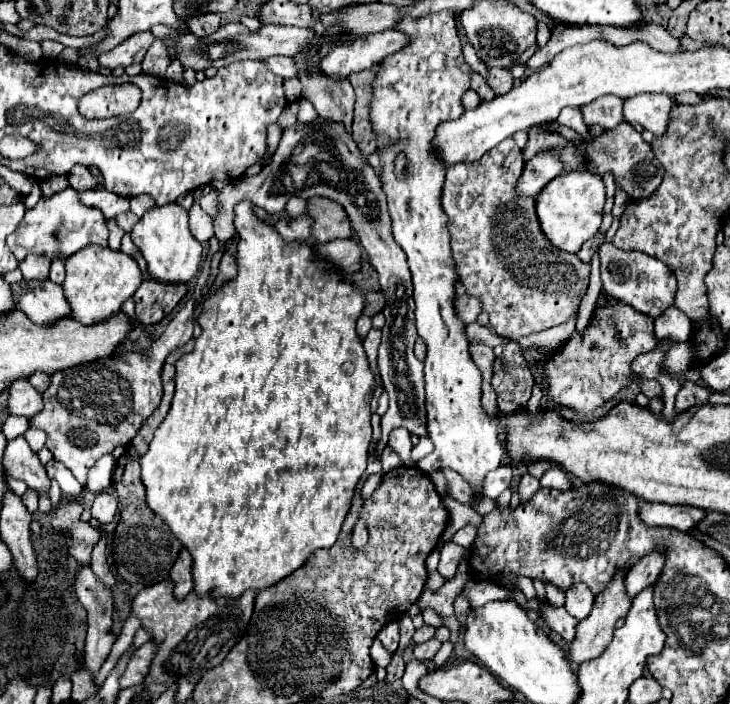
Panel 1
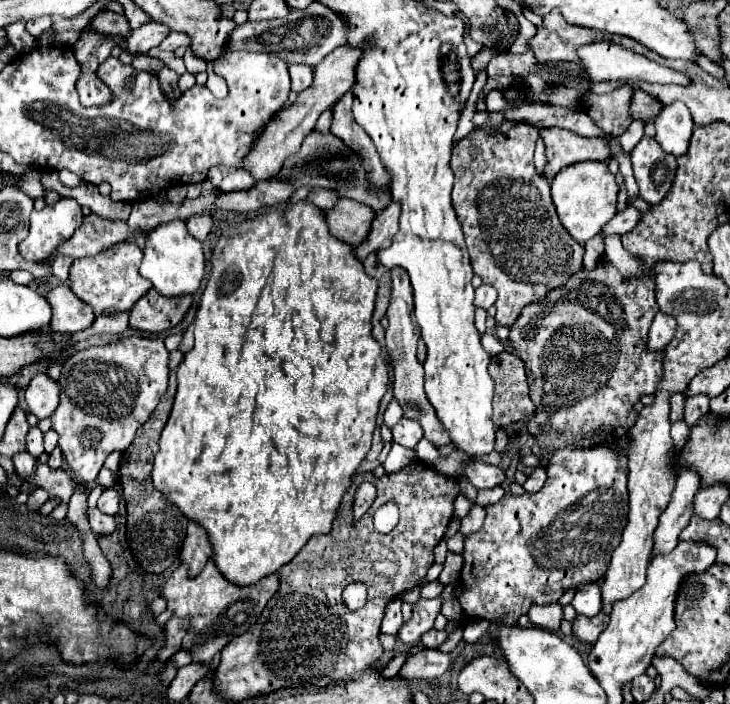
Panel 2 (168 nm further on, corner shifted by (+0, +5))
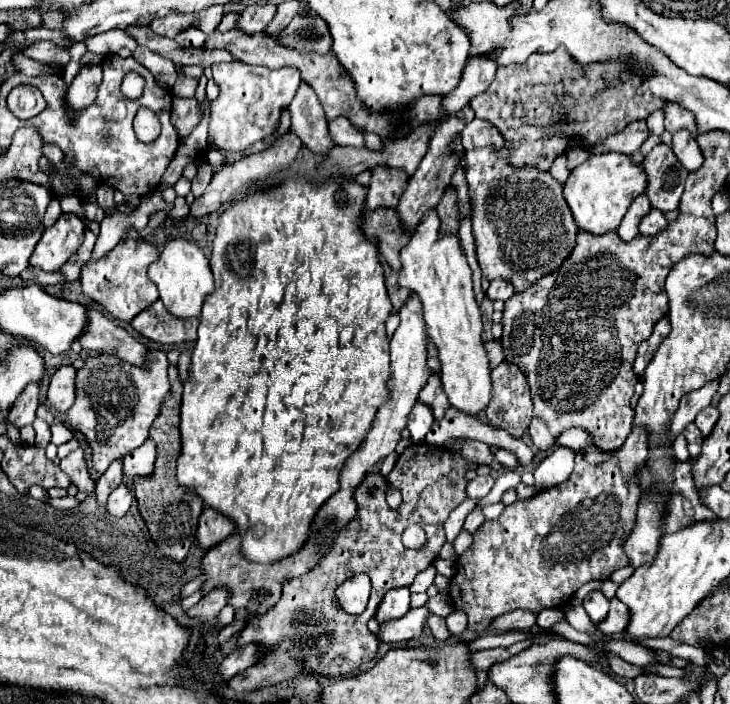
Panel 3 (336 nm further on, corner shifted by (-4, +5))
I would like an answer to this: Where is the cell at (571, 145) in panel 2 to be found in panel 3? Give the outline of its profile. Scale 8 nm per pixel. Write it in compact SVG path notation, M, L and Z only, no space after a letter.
M635 121L635 123L629 123L625 127L625 131L621 133L615 133L611 137L607 137L605 141L601 141L599 145L591 147L589 153L609 153L609 151L617 151L617 153L627 153L631 155L633 151L637 151L643 141L649 137L649 129L647 129L647 123L645 121Z

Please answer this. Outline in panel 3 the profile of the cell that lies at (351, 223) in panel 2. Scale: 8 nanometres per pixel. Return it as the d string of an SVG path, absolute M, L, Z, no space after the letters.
M377 209L377 211L365 211L365 221L363 229L369 237L379 239L379 253L381 257L395 269L401 271L401 259L399 253L409 241L413 233L405 233L401 229L399 217L395 209Z

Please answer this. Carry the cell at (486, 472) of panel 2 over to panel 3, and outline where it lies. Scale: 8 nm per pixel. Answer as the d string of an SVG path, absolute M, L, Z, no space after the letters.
M481 475L475 477L473 481L469 481L467 485L467 497L469 499L483 499L493 487L493 477L491 475Z

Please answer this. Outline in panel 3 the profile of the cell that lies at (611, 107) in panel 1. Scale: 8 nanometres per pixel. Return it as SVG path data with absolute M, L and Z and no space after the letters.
M667 103L665 107L665 129L669 133L675 133L677 129L687 129L695 139L697 139L697 123L693 121L693 113L689 113L687 109L681 109L679 105Z

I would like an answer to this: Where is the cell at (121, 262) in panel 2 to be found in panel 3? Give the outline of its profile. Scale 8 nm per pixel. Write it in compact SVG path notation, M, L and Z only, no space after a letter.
M125 239L103 259L87 263L81 269L81 287L93 301L103 305L105 311L109 311L115 319L129 323L137 313L141 313L159 299L157 287L147 277L147 267L153 261L157 261L157 257L159 251L155 245L143 239Z

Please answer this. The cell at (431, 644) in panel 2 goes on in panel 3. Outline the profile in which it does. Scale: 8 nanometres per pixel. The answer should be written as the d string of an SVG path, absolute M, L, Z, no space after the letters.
M429 615L427 625L429 625L429 629L431 629L431 633L433 633L433 637L435 637L435 639L445 641L445 639L449 639L449 637L451 637L451 633L449 633L449 629L447 629L447 625L445 625L445 619L443 619L443 617L439 617L439 615Z

